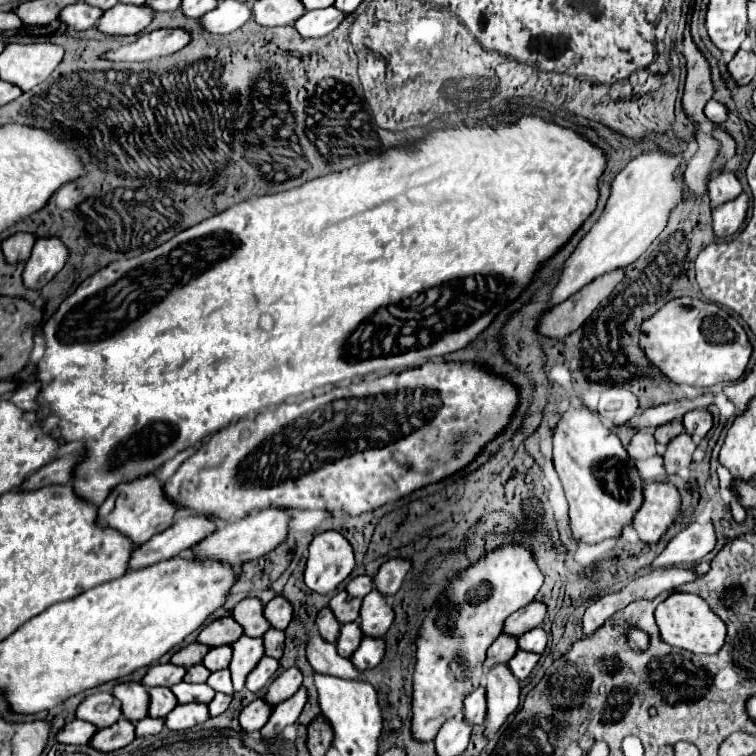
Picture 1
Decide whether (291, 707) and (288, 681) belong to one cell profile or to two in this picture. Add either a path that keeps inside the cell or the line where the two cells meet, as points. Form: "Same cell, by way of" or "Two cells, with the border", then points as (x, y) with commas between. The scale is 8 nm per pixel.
Two cells, with the border (274, 705), (280, 704), (293, 696), (302, 685)

